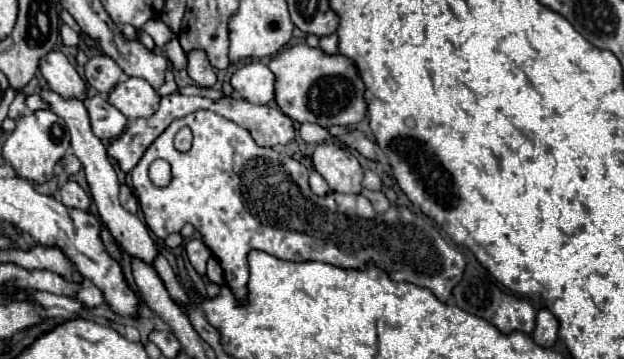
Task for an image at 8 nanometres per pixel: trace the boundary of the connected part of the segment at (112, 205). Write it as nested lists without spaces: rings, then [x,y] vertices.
[[[43,85],[41,89],[41,99],[49,105],[49,109],[59,115],[67,127],[69,127],[69,133],[71,133],[71,149],[75,153],[75,157],[81,161],[83,169],[85,169],[85,177],[87,177],[87,183],[89,183],[89,191],[91,191],[91,197],[99,209],[99,215],[101,219],[105,221],[105,225],[109,227],[111,235],[123,245],[123,249],[131,255],[131,257],[139,257],[147,263],[153,263],[155,255],[157,255],[157,247],[147,231],[147,227],[139,221],[137,215],[131,215],[129,211],[125,211],[117,199],[119,195],[119,179],[117,179],[117,173],[109,161],[109,155],[107,155],[107,147],[103,145],[103,141],[99,137],[95,137],[91,133],[91,125],[89,125],[89,115],[87,115],[87,107],[85,107],[85,101],[77,99],[77,97],[63,97],[59,93],[55,93],[49,85]]]

